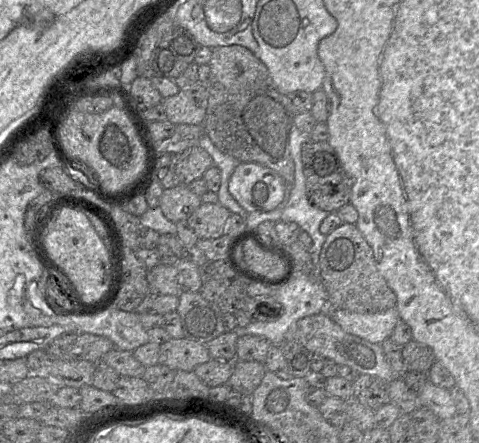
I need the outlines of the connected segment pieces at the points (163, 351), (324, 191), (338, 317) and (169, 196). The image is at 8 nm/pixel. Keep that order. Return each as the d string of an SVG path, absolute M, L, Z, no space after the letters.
M171 338L160 345L159 364L173 371L192 372L211 359L206 344L181 338Z
M309 136L309 139L302 144L301 161L308 199L314 207L332 213L350 203L352 179L328 141L315 141Z
M396 307L374 314L330 309L330 315L345 332L374 344L381 344L389 339L400 320Z
M178 184L175 187L164 189L159 207L168 220L177 223L187 220L201 203L201 199L192 193L187 185Z

